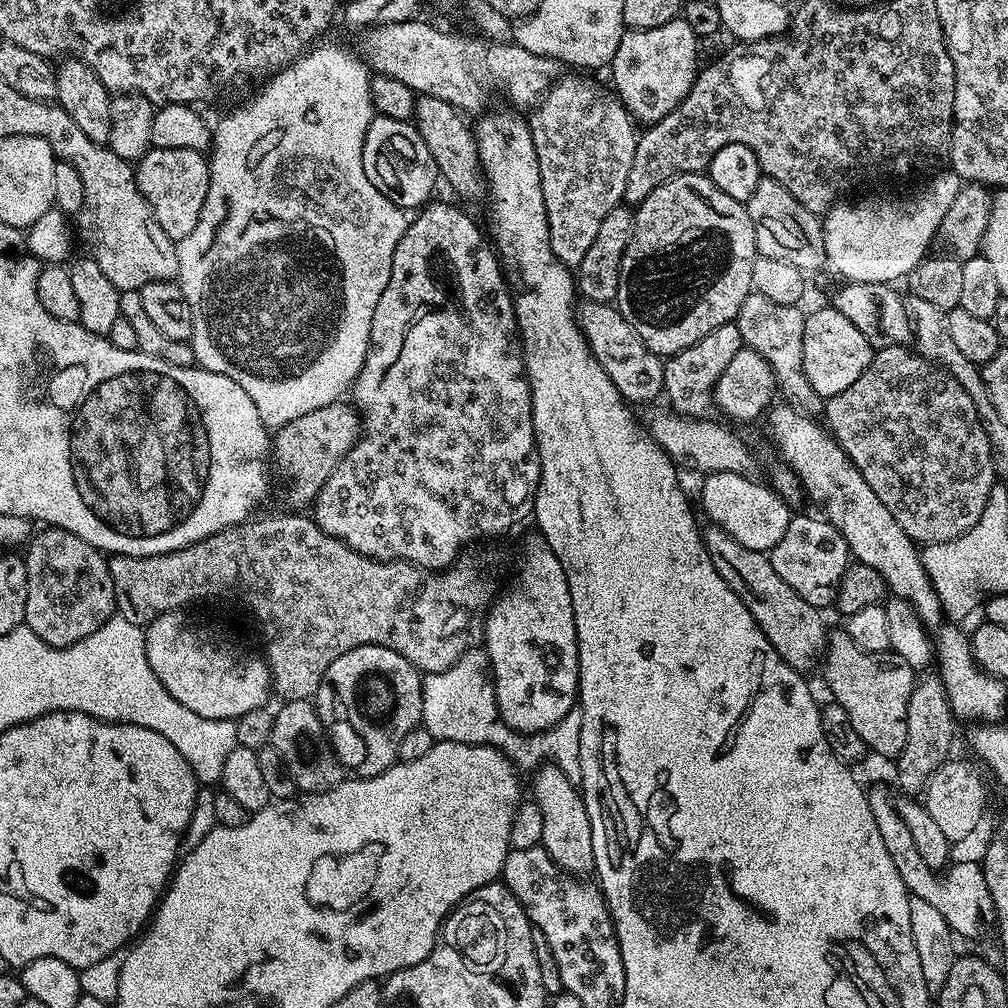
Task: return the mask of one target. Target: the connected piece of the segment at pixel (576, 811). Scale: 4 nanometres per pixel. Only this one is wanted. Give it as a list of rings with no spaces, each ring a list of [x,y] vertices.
[[[555,763],[545,764],[548,765],[532,780],[531,799],[538,806],[538,810],[542,810],[540,844],[565,873],[591,873],[594,868],[594,842],[583,795],[579,787]]]

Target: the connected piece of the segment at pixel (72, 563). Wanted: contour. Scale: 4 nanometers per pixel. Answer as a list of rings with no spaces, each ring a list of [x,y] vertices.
[[[48,526],[40,531],[27,541],[28,552],[23,553],[28,579],[24,624],[30,630],[34,630],[34,634],[38,634],[38,638],[42,638],[42,642],[46,642],[52,648],[68,648],[71,644],[77,644],[82,638],[94,634],[94,630],[102,627],[116,612],[114,582],[110,578],[105,553],[99,548],[90,546],[90,542],[61,528]]]

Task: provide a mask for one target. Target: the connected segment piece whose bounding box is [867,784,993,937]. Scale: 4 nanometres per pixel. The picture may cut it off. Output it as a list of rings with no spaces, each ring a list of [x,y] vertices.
[[[880,784],[874,785],[873,788],[869,787],[867,793],[870,810],[874,814],[874,826],[878,826],[878,834],[882,834],[882,842],[886,842],[890,859],[893,860],[894,867],[898,870],[909,893],[934,906],[957,937],[978,935],[980,927],[984,924],[984,915],[987,912],[989,915],[993,911],[983,867],[976,863],[970,865],[965,872],[948,872],[949,870],[939,872],[926,866],[926,862],[922,862],[922,854],[918,854],[918,846],[914,846],[910,829],[900,816],[897,801],[895,799],[892,801],[891,794]]]

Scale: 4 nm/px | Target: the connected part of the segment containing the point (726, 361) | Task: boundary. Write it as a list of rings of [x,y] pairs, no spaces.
[[[735,322],[718,326],[706,338],[694,342],[686,350],[669,356],[664,360],[664,391],[663,395],[668,396],[671,411],[678,412],[682,416],[693,418],[704,418],[709,415],[708,407],[711,409],[714,404],[714,389],[722,370],[730,366],[730,358],[738,354],[742,347],[742,341],[738,334],[738,326]]]

